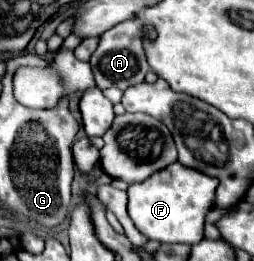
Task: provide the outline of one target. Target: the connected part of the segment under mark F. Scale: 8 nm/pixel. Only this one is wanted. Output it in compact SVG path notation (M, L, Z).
M180 162L152 174L144 182L128 188L128 216L140 234L162 244L198 244L204 232L204 216L214 204L216 178L204 176L198 170L186 168Z

